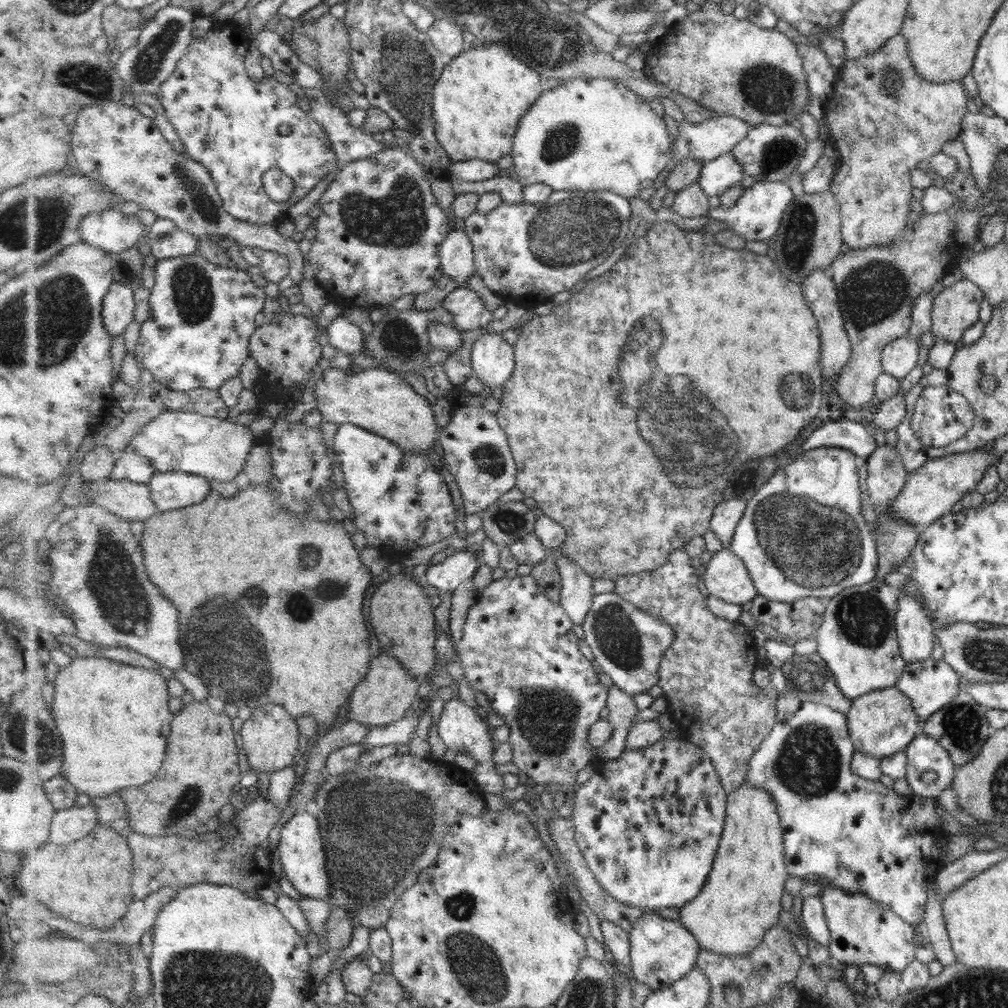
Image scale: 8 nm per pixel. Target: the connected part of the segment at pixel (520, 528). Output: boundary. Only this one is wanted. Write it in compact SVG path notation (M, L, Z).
M497 501L480 516L486 536L501 547L510 547L533 533L538 519L533 509L522 501Z

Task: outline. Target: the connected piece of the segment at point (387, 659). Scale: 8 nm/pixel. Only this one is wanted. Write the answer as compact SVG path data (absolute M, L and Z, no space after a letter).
M381 652L379 656L373 657L369 674L357 685L352 694L348 704L349 720L358 720L361 724L369 725L370 728L400 721L418 701L420 683L397 658Z

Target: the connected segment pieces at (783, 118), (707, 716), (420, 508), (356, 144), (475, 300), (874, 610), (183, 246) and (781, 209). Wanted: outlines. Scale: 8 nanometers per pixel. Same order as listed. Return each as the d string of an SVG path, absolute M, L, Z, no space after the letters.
M706 1L703 6L700 6L699 11L689 13L683 22L668 31L663 40L660 39L655 45L651 45L651 49L646 55L644 72L653 75L659 82L666 84L674 92L681 92L689 98L695 98L697 102L700 102L705 108L712 110L717 115L742 118L751 125L769 123L775 126L783 126L789 124L795 118L802 118L806 112L805 108L809 104L809 98L807 97L807 92L810 92L808 76L803 66L803 57L800 56L798 45L793 43L781 31L778 31L777 28L759 28L759 26L754 25L748 19L739 20L733 14L723 14L720 4L710 1Z
M685 548L675 549L669 555L668 561L657 570L623 575L613 581L614 591L617 594L648 614L665 620L676 631L676 641L664 652L664 660L660 662L659 686L668 702L667 710L671 720L681 732L680 737L700 746L712 758L724 789L728 793L736 791L745 784L749 763L779 720L777 716L779 692L776 687L769 684L762 689L753 682L753 672L759 666L757 658L759 646L755 635L743 624L731 623L712 613L708 607L707 597L697 588L699 576L695 570L695 563L692 562L692 556Z
M349 423L338 426L334 434L333 449L342 464L345 492L354 511L353 524L365 534L367 544L381 551L389 562L396 562L397 558L417 548L435 544L455 534L457 508L453 506L447 482L440 472L435 472L429 453L415 454L410 450L403 450L392 439Z
M303 87L302 90L309 103L308 114L324 127L343 166L389 147L387 143L373 140L373 136L363 132L360 127L353 126L348 113L339 105L332 104L321 88Z
M459 286L459 288L449 294L442 304L437 305L443 306L451 312L452 316L454 316L454 325L459 330L477 330L477 328L483 328L495 320L493 311L485 308L485 304L483 304L483 300L479 297L479 293L469 290L465 286Z
M875 579L864 585L840 590L824 601L824 617L815 634L816 653L832 671L836 686L845 698L852 700L877 689L893 687L899 678L905 662L900 657L893 624L897 597L898 589L885 585L882 579Z
M158 218L148 232L146 244L157 260L163 260L197 253L200 239L181 230L174 220Z
M760 179L747 188L743 196L731 208L711 207L706 216L722 220L727 227L735 229L747 240L769 242L775 238L777 231L781 228L783 217L788 215L796 199L787 183Z

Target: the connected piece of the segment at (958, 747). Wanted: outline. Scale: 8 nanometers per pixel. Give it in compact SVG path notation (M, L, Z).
M959 690L951 702L928 716L922 724L922 732L945 749L956 767L969 762L981 748L985 739L994 733L984 717L986 707L977 704L965 691Z

